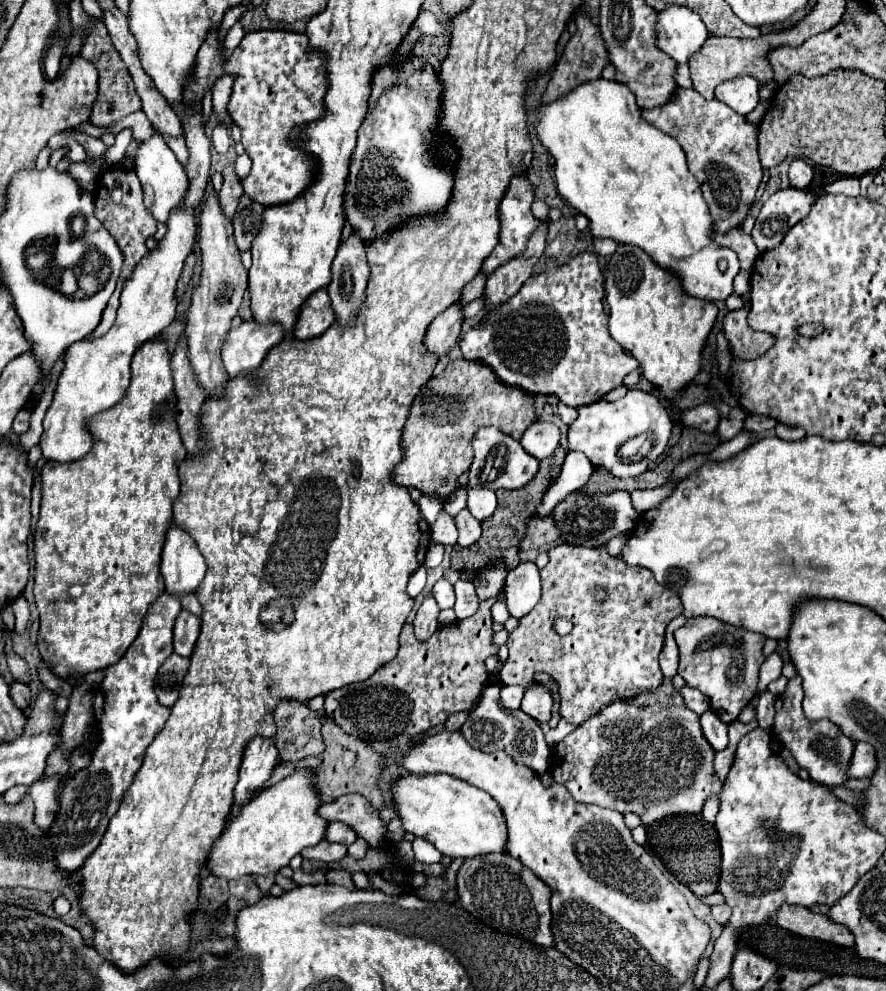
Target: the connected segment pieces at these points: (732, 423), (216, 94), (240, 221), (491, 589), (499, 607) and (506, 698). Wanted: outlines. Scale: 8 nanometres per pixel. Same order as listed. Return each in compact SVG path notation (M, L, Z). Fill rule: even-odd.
M732 408L732 412L730 412L730 416L728 418L722 418L720 420L720 424L718 424L718 436L720 438L724 438L724 440L730 440L730 438L734 438L740 430L742 430L742 422L744 422L744 418L746 418L746 412L742 410L742 408Z
M224 74L216 84L214 84L214 90L212 90L212 112L214 116L218 118L218 122L222 124L230 124L230 118L228 118L228 102L230 102L230 96L232 96L232 84L234 84L236 76L232 74Z
M246 194L240 198L240 204L238 204L238 210L234 214L232 224L234 224L236 244L242 252L250 250L254 238L258 236L258 232L262 228L262 214L264 214L262 204L258 204L256 200L252 200Z
M498 560L490 566L490 572L486 572L486 576L474 580L478 598L486 600L486 598L498 594L502 584L504 584L504 578L506 578L506 568L502 568L502 560Z
M504 601L494 604L491 612L493 621L496 622L496 624L504 624L504 620L508 620L508 616L510 616Z
M504 686L502 688L502 704L510 710L514 708L520 708L520 702L522 702L522 696L524 696L524 686Z

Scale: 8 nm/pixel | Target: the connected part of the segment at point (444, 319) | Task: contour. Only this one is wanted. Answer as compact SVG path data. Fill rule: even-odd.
M454 304L428 326L424 338L426 352L436 356L438 360L448 356L460 340L460 328L462 328L462 310L458 304Z

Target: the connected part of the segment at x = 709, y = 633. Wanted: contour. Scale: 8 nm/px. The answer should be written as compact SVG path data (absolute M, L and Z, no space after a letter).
M698 616L676 630L674 638L680 648L678 674L686 680L686 684L698 688L708 698L710 708L722 722L734 722L740 710L758 694L760 666L766 660L762 652L766 636L744 632L742 628L710 616Z

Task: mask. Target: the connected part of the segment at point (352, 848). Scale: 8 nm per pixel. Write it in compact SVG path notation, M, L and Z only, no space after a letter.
M358 838L354 844L348 846L348 854L354 858L354 860L362 860L366 856L366 842L364 838Z

